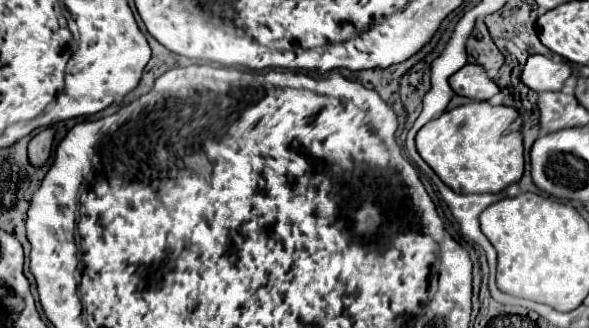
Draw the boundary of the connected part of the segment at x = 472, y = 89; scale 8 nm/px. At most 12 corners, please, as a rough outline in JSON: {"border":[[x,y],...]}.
{"border":[[466,64],[452,74],[456,94],[490,100],[500,92],[486,70]]}

